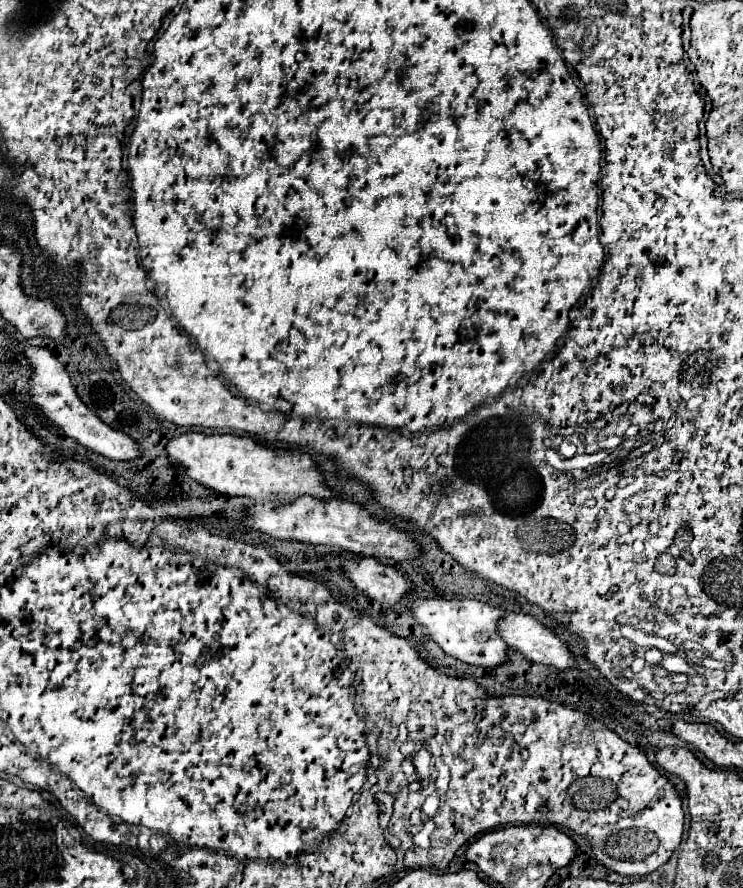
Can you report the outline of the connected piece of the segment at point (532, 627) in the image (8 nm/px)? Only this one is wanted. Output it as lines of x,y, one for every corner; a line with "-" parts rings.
503,611
503,617
497,621
497,631
507,647
519,651
533,663
553,665
557,669
573,667
567,645
531,615

